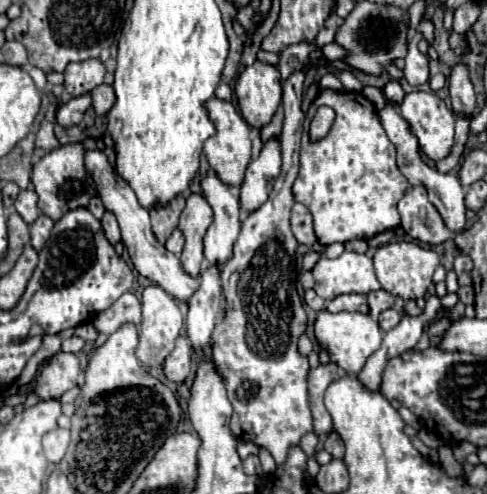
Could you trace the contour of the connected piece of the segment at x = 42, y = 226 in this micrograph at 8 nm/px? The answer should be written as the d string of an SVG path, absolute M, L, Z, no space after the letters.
M40 215L32 225L30 225L30 237L32 237L32 247L40 251L50 237L50 231L54 227L54 221L48 215Z

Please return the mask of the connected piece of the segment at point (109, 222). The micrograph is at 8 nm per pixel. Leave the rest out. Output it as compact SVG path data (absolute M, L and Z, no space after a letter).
M104 213L104 217L102 217L102 229L104 229L104 235L106 235L106 239L112 243L112 245L116 245L122 237L120 237L120 229L118 229L118 223L116 223L116 217L112 215L112 213Z

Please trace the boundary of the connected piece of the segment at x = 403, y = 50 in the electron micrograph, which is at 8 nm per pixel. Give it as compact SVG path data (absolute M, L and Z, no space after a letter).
M358 1L354 5L354 9L350 11L350 15L344 19L344 23L338 27L334 41L346 49L346 57L342 61L348 67L358 69L358 71L368 73L368 75L382 75L382 73L386 73L388 65L394 65L396 59L406 57L406 53L408 53L408 23L410 23L408 9L400 9L394 5L380 5L374 1Z

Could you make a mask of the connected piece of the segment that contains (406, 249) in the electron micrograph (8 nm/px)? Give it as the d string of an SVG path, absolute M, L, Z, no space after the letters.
M390 241L388 245L382 245L374 255L374 269L382 289L386 289L392 295L400 295L402 299L424 297L428 287L432 285L432 275L438 265L440 265L440 257L434 249L408 241Z

